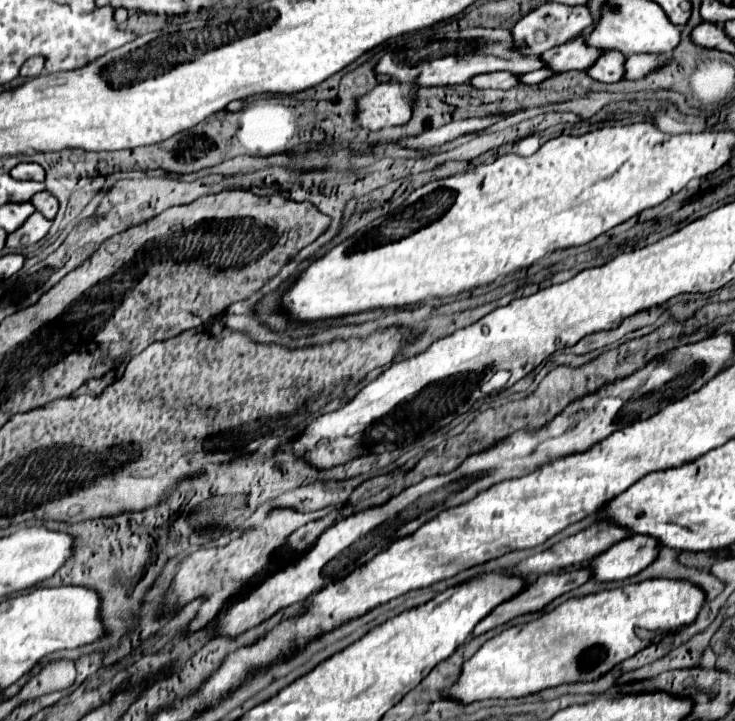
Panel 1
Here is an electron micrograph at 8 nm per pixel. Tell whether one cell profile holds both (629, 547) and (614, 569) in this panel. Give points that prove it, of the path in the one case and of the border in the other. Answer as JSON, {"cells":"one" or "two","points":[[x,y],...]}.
{"cells":"one","points":[[623,561]]}

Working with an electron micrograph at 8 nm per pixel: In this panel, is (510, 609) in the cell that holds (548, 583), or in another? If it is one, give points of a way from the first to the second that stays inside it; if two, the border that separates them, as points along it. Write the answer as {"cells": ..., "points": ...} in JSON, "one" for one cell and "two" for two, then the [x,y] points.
{"cells":"one","points":[[531,594]]}

